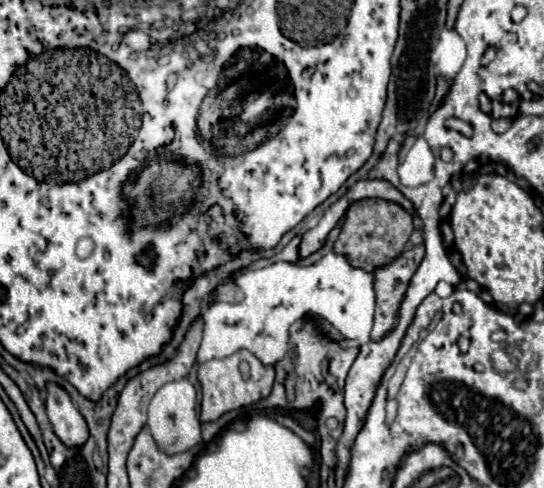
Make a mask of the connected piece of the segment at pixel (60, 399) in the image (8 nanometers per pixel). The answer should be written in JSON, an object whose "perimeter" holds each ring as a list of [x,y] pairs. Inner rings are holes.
{"perimeter":[[[56,383],[48,385],[46,411],[54,433],[66,447],[82,447],[88,441],[88,425],[84,423],[84,417],[72,403],[70,395],[56,387]]]}

